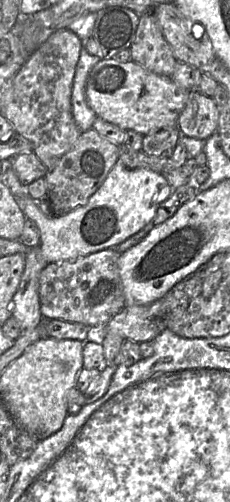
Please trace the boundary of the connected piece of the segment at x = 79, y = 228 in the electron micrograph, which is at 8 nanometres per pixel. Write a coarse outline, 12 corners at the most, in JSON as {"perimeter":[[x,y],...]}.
{"perimeter":[[118,160],[87,204],[16,198],[52,263],[117,246],[173,188]]}

